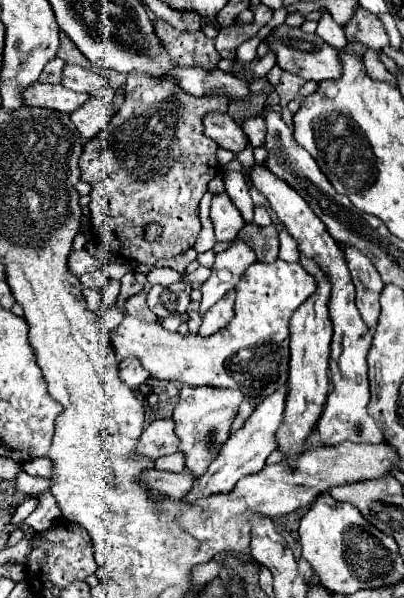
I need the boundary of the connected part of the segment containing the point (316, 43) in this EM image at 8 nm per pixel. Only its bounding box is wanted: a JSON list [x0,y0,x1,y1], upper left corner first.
[266,23,342,83]

